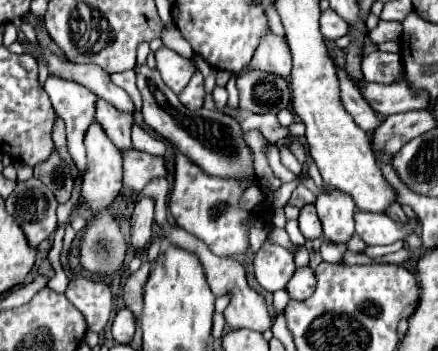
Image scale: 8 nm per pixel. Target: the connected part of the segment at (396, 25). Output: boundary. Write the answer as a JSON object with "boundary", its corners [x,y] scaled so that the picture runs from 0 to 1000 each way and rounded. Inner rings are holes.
{"boundary":[[[868,57],[863,74],[840,91],[840,108],[845,108],[854,125],[872,125],[872,120],[909,114],[909,108],[913,108],[913,91],[918,91],[913,63],[877,63],[877,57]]]}

